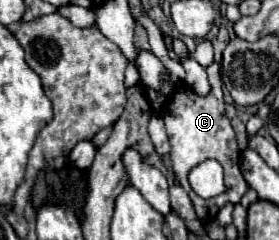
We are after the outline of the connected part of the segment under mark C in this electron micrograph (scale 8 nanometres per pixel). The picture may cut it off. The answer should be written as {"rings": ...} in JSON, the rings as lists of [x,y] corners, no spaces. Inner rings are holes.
{"rings":[[[212,62],[208,68],[208,80],[210,80],[210,92],[206,96],[196,94],[190,86],[180,86],[182,92],[186,94],[186,102],[184,104],[176,104],[176,108],[166,108],[164,110],[164,122],[166,122],[166,132],[170,136],[170,158],[172,158],[172,168],[174,174],[180,182],[180,186],[188,192],[188,196],[194,202],[196,214],[202,222],[210,222],[212,218],[216,218],[218,210],[224,204],[238,204],[242,200],[242,196],[248,192],[248,184],[240,172],[240,148],[236,144],[236,136],[234,136],[234,128],[224,112],[224,94],[222,94],[222,80],[220,80],[220,62]],[[214,158],[222,164],[224,168],[224,182],[226,182],[226,190],[222,194],[218,194],[212,200],[204,200],[198,194],[192,192],[190,184],[188,184],[188,172],[192,166],[196,166],[202,160]]]}

